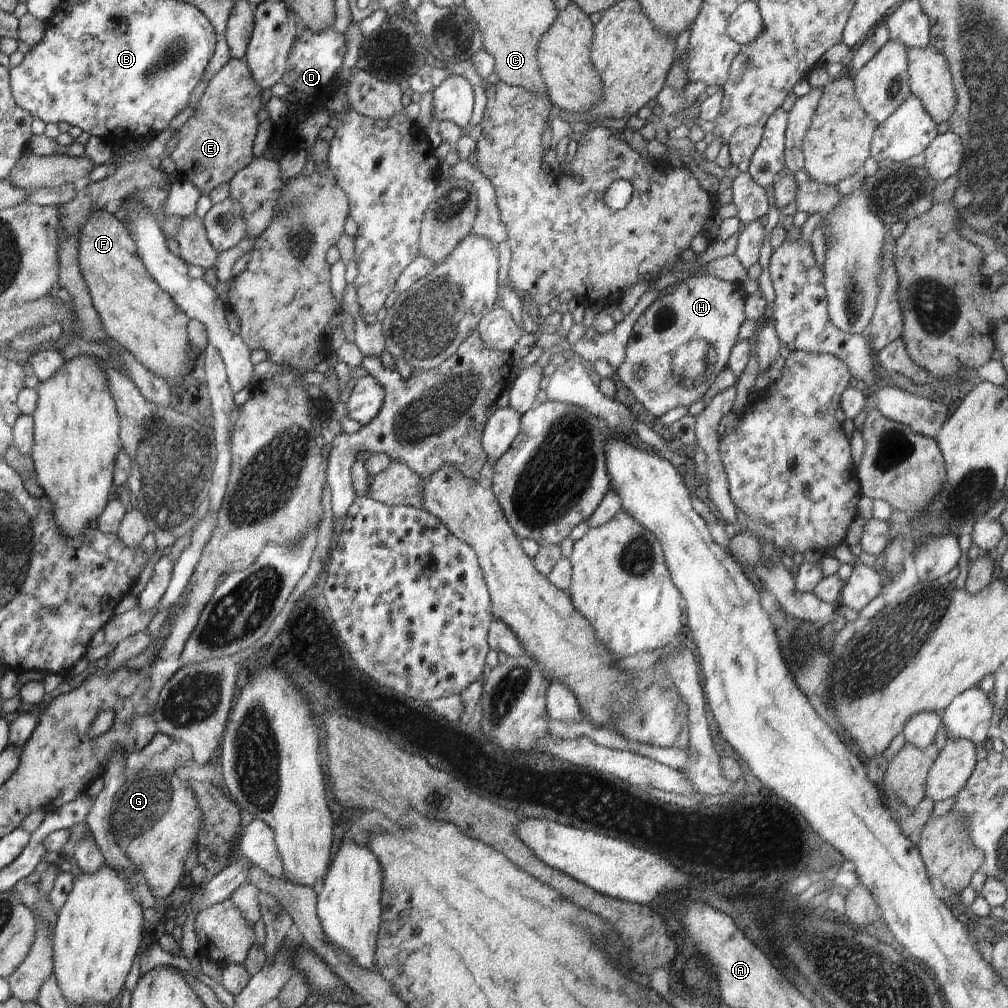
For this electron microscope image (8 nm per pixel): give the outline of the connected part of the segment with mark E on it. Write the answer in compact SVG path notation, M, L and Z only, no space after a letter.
M232 56L228 64L209 81L194 115L176 132L180 140L170 157L176 164L179 180L190 182L200 195L209 195L218 186L229 184L240 170L252 162L253 143L260 125L257 115L262 106L265 106L261 95L262 90L253 82L245 62Z

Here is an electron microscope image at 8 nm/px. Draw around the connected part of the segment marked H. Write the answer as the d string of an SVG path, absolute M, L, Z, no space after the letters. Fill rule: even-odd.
M696 274L687 280L679 282L661 292L661 296L638 318L634 324L630 339L626 344L625 360L617 369L617 374L626 386L632 391L636 400L649 413L657 418L667 414L677 407L689 409L692 404L701 400L712 385L714 380L706 380L701 386L692 386L682 382L672 374L672 358L677 349L693 340L705 340L716 351L716 370L714 376L727 368L732 348L738 342L742 324L745 322L746 293L740 285L729 284L724 280L708 274Z

